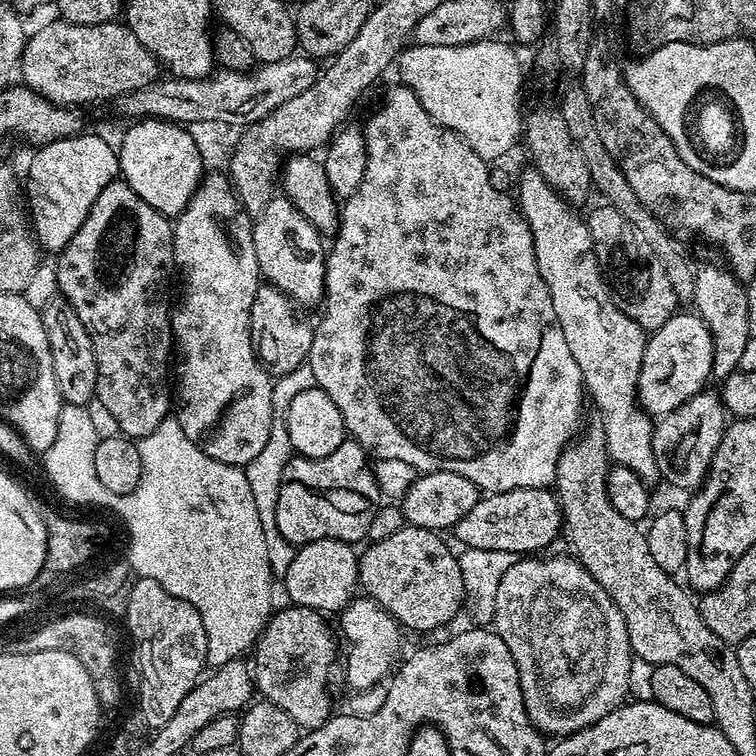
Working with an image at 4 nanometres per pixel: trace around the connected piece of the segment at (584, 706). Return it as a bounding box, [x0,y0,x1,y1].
[492,555,634,738]

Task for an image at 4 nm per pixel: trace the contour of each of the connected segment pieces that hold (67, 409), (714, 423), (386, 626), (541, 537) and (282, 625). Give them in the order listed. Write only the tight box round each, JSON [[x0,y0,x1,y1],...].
[[42,404,112,506],[652,390,725,490],[338,598,401,687],[454,488,561,554],[250,604,338,730]]

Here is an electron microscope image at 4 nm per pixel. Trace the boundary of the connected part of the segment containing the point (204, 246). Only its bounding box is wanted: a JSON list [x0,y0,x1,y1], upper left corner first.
[172,171,273,466]

